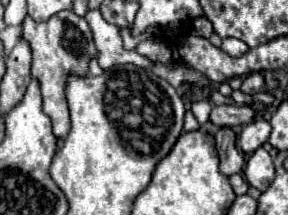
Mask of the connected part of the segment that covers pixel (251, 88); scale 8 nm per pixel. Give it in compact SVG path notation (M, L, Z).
M254 72L254 74L248 74L246 78L244 78L244 82L242 82L242 92L244 94L250 94L250 96L254 96L256 92L260 92L262 90L262 86L264 86L264 78L262 78L262 74L258 74L258 72Z

